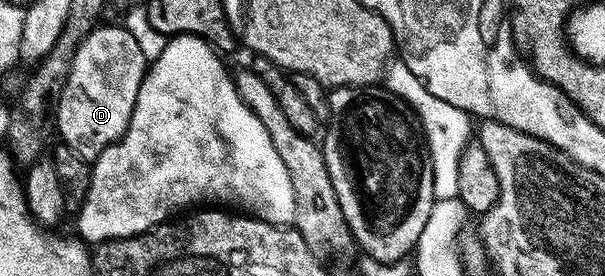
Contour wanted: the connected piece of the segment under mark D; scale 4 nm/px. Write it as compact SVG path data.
M124 26L95 27L74 54L72 69L63 83L61 98L57 104L55 131L58 136L60 132L59 139L62 143L76 152L81 159L91 162L102 154L102 150L106 150L106 146L110 146L115 140L120 140L134 114L138 90L144 81L145 71L146 61L142 49Z

